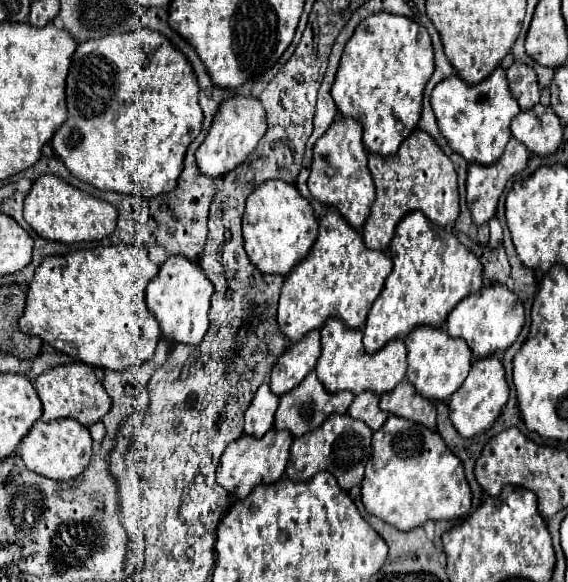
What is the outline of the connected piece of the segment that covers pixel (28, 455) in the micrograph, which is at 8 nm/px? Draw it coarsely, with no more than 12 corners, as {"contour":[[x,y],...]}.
{"contour":[[39,419],[19,455],[31,471],[71,481],[93,445],[79,421]]}

